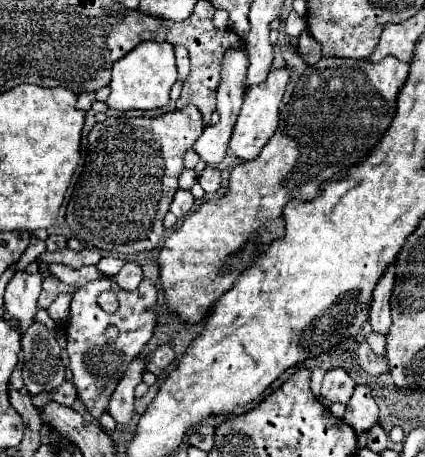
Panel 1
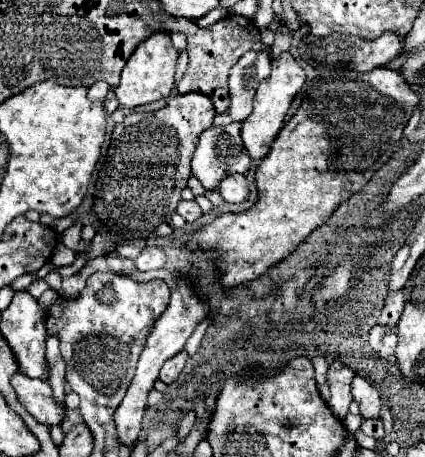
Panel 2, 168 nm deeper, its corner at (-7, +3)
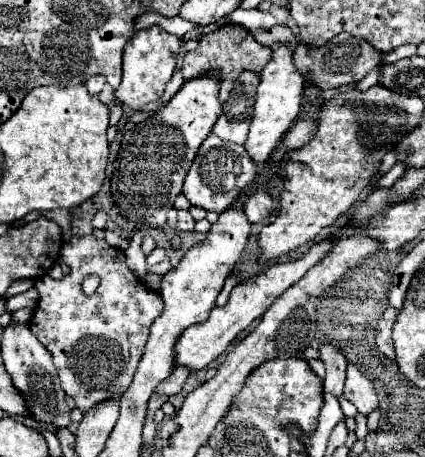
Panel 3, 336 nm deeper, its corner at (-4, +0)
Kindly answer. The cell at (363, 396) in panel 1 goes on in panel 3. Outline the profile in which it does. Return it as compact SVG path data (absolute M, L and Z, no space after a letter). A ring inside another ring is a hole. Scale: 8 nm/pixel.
M348 365L348 377L346 377L346 385L344 385L344 397L356 405L358 413L362 415L370 415L372 411L378 409L378 395L374 391L372 381L362 375L356 365Z

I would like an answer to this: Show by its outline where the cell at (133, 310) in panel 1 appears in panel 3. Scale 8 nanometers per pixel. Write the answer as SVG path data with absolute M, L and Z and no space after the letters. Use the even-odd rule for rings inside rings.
M94 235L86 237L72 237L62 247L62 261L70 267L70 275L66 275L60 281L50 279L48 275L40 277L36 281L36 289L40 291L40 301L34 311L34 317L30 321L32 333L38 337L38 341L52 353L54 365L58 369L58 375L62 379L62 389L66 395L70 395L76 401L76 407L82 413L88 413L98 403L104 403L112 397L122 395L128 385L132 383L132 375L136 371L136 365L142 357L150 323L162 313L162 297L146 287L124 263L124 255L110 247L104 239L96 239ZM88 275L100 277L100 285L94 295L86 295L82 291L82 281Z

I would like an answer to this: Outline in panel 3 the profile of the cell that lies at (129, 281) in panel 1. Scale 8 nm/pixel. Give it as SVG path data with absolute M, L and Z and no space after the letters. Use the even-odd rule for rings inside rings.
M156 247L150 255L146 255L146 269L148 269L148 273L158 273L158 275L164 275L166 271L170 271L172 265L170 265L166 251Z

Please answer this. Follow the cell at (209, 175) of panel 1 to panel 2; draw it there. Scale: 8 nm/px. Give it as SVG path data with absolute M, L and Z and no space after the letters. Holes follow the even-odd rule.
M241 174L227 176L227 178L221 182L219 194L225 198L225 202L231 202L231 204L245 202L245 200L249 198L249 182L247 182L247 178L241 176Z

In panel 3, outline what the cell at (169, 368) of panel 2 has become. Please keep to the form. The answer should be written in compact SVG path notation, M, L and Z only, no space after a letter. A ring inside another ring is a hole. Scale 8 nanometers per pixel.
M178 365L178 367L170 373L170 377L164 379L164 381L156 387L156 391L158 391L158 393L164 393L164 395L176 395L176 393L182 389L186 377L188 377L188 367L180 367L180 365Z

